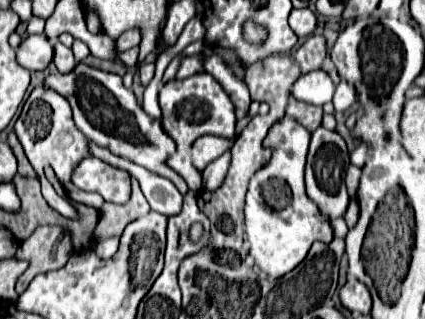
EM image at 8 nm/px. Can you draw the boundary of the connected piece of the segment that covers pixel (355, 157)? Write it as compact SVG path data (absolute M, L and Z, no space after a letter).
M359 142L359 146L351 152L351 164L363 168L371 156L371 146L367 142Z

